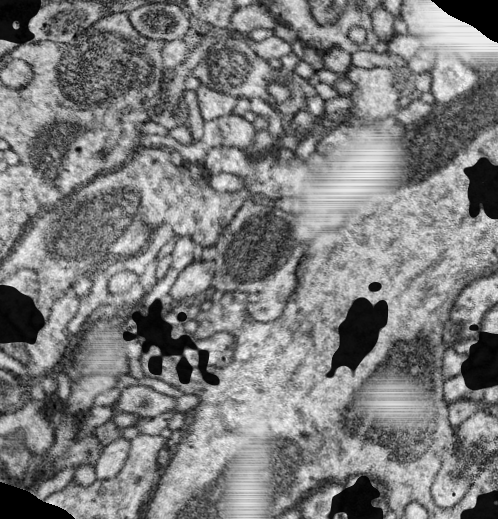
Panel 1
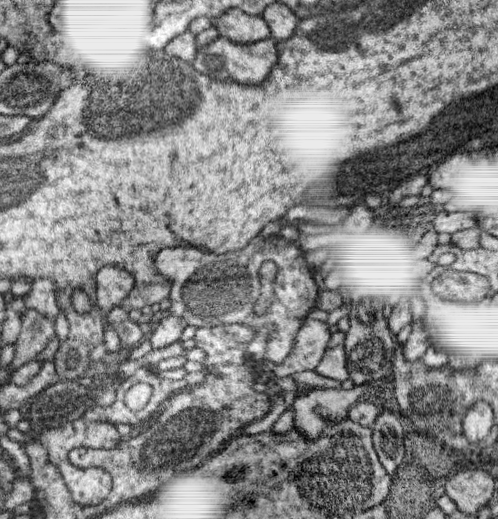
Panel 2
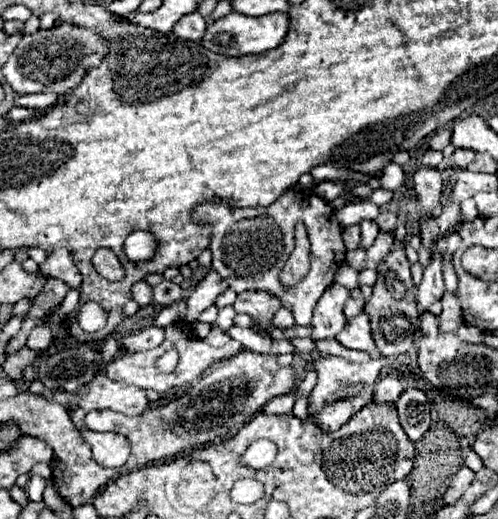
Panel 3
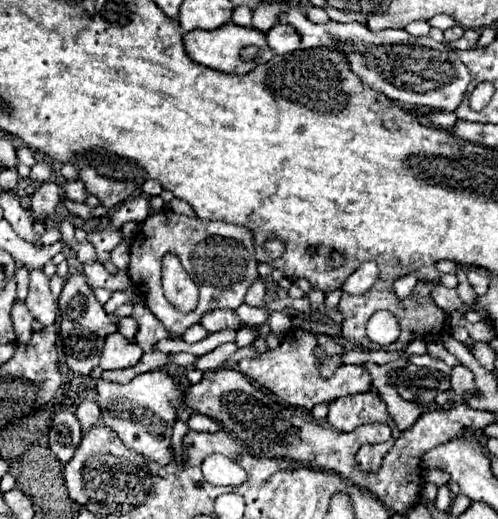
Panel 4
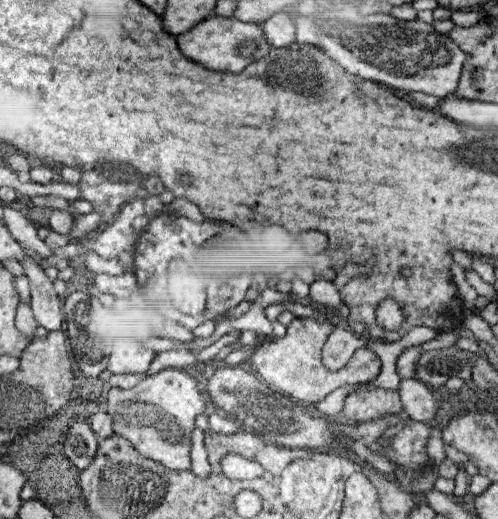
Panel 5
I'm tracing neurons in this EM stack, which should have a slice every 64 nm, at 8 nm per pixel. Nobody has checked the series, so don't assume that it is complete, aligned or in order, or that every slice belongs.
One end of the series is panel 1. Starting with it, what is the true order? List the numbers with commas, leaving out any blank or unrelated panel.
1, 2, 3, 4, 5

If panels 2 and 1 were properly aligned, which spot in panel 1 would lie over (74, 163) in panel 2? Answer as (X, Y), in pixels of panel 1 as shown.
(316, 421)

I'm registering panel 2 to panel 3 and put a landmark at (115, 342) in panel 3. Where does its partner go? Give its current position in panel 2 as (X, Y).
(92, 381)

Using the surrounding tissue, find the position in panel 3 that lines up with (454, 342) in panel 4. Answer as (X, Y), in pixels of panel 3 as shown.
(20, 333)

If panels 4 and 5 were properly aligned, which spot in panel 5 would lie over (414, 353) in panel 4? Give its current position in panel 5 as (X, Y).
(422, 337)

